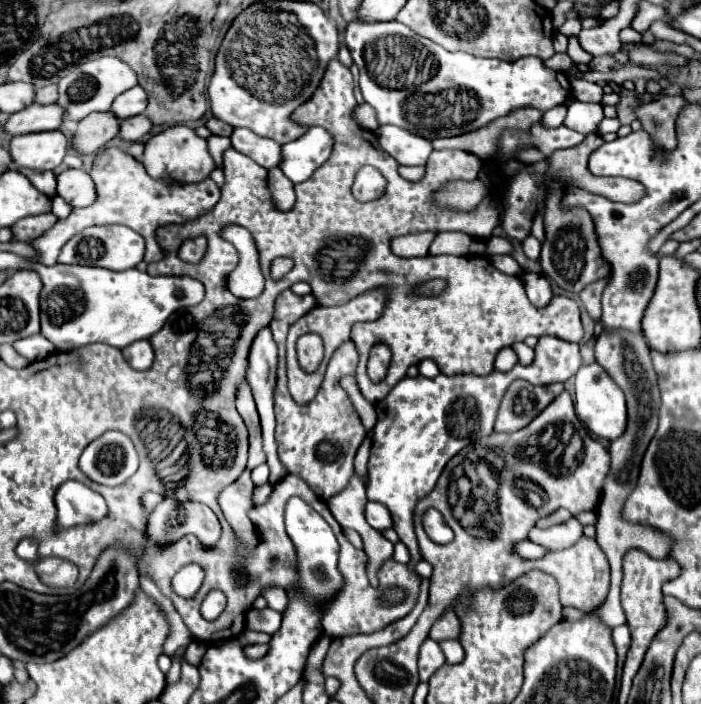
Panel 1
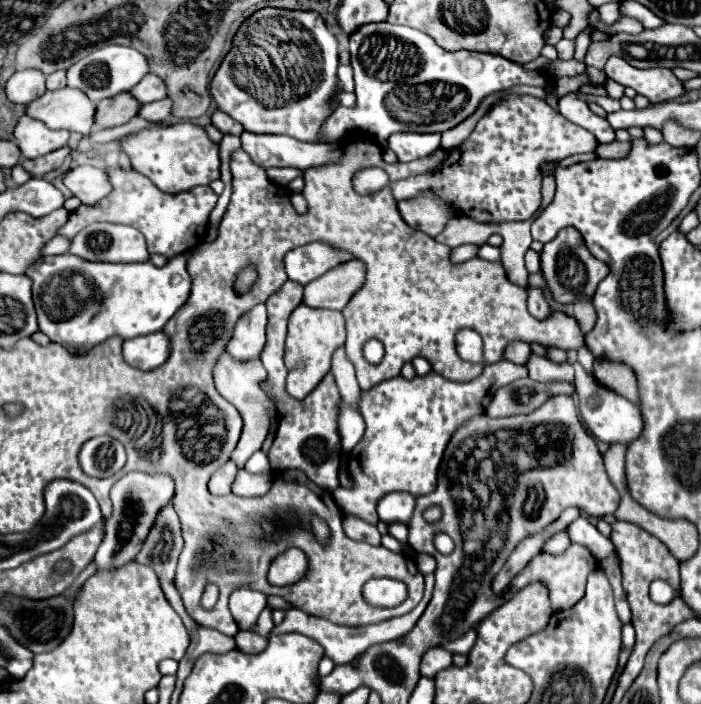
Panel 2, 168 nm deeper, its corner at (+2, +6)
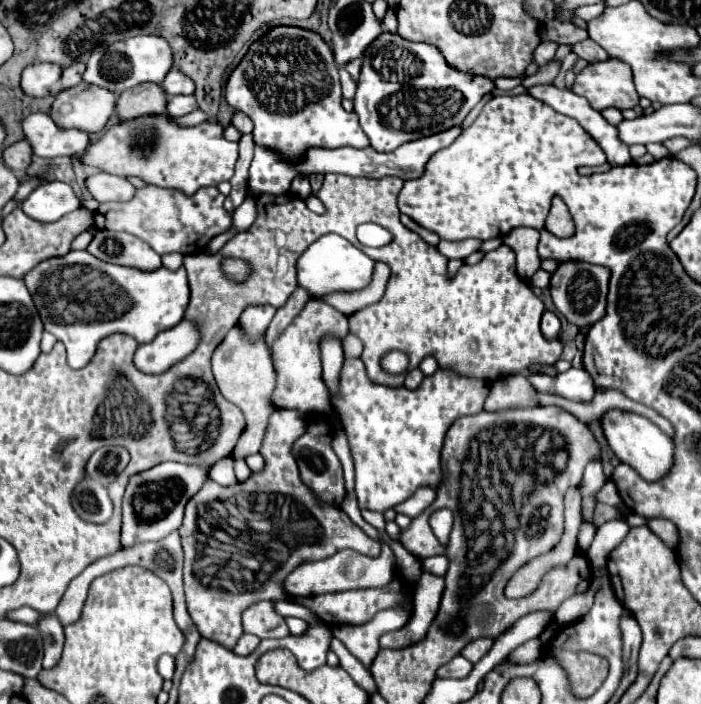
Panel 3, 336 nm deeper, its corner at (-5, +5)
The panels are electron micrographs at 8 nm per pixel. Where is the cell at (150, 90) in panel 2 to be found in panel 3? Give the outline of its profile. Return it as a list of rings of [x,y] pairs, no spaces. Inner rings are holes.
[[[173,67],[165,81],[163,81],[163,87],[167,91],[167,95],[191,95],[195,91],[195,83],[191,77],[187,77],[185,73],[181,73],[177,67]]]

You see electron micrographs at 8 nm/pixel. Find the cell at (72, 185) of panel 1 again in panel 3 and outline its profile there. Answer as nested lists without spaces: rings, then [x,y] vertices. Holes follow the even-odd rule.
[[[97,173],[87,179],[89,193],[99,201],[127,201],[135,195],[135,187],[125,179],[109,173]]]

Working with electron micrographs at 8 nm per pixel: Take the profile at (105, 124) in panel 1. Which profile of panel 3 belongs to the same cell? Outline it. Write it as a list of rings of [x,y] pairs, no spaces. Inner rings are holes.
[[[141,83],[123,91],[117,99],[119,119],[137,119],[139,115],[165,113],[167,93],[157,83]]]

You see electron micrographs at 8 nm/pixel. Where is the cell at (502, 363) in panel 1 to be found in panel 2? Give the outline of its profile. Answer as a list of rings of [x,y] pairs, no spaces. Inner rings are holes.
[[[510,342],[510,346],[506,346],[506,352],[504,352],[504,358],[510,360],[510,356],[518,356],[516,358],[516,364],[526,364],[528,360],[528,354],[530,354],[530,346],[526,342]]]

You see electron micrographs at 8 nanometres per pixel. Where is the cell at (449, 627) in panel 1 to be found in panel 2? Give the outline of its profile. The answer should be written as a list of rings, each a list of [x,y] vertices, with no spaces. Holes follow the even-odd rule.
[[[468,630],[462,638],[456,638],[452,642],[442,644],[442,648],[450,650],[450,652],[458,652],[458,654],[468,654],[470,648],[474,646],[474,640],[476,640],[476,630]]]

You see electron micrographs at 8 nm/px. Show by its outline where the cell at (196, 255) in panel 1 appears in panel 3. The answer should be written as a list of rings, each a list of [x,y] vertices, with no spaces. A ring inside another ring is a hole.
[[[147,185],[139,189],[131,201],[107,203],[107,211],[95,213],[95,227],[109,231],[125,231],[141,241],[149,243],[153,251],[163,253],[203,253],[207,243],[229,231],[233,225],[233,215],[223,207],[223,195],[217,187],[203,187],[193,195],[185,195],[177,189],[161,189]]]

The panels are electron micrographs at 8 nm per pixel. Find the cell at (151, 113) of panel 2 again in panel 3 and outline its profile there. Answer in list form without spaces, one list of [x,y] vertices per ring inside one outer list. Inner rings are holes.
[[[177,95],[171,97],[167,103],[167,115],[171,117],[183,117],[195,109],[197,109],[197,101],[193,95]]]

